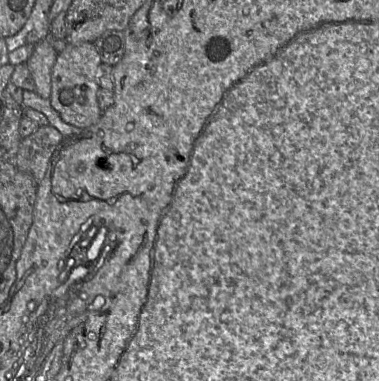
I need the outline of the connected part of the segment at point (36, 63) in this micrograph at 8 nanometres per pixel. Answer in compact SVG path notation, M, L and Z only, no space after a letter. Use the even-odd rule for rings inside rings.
M44 39L34 45L25 63L35 83L34 91L45 99L49 99L51 94L51 75L57 54L55 48Z

